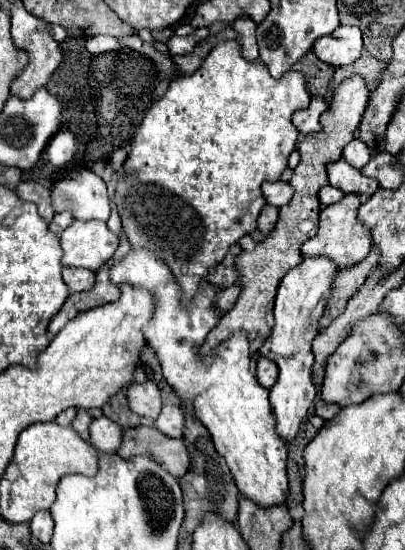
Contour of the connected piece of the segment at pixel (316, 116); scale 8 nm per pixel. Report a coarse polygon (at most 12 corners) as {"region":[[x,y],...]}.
{"region":[[311,97],[307,109],[293,113],[299,133],[319,132],[321,113],[327,109],[323,97]]}

